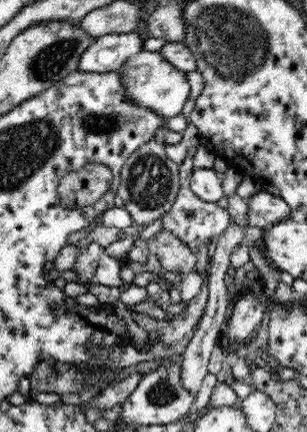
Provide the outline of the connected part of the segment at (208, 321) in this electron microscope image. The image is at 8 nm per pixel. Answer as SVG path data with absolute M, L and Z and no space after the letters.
M231 223L228 229L217 238L215 247L215 253L213 253L213 259L209 264L209 272L207 273L207 286L209 289L209 300L205 307L205 313L201 315L201 319L197 321L195 329L193 329L193 335L184 352L184 357L180 359L180 365L182 368L181 384L185 390L189 390L193 396L197 397L199 388L201 387L201 381L208 374L208 365L211 357L211 351L213 347L218 343L221 335L221 327L225 325L227 321L227 308L231 301L228 300L227 287L225 284L225 275L230 268L230 258L232 252L236 247L244 243L244 229L241 226Z

